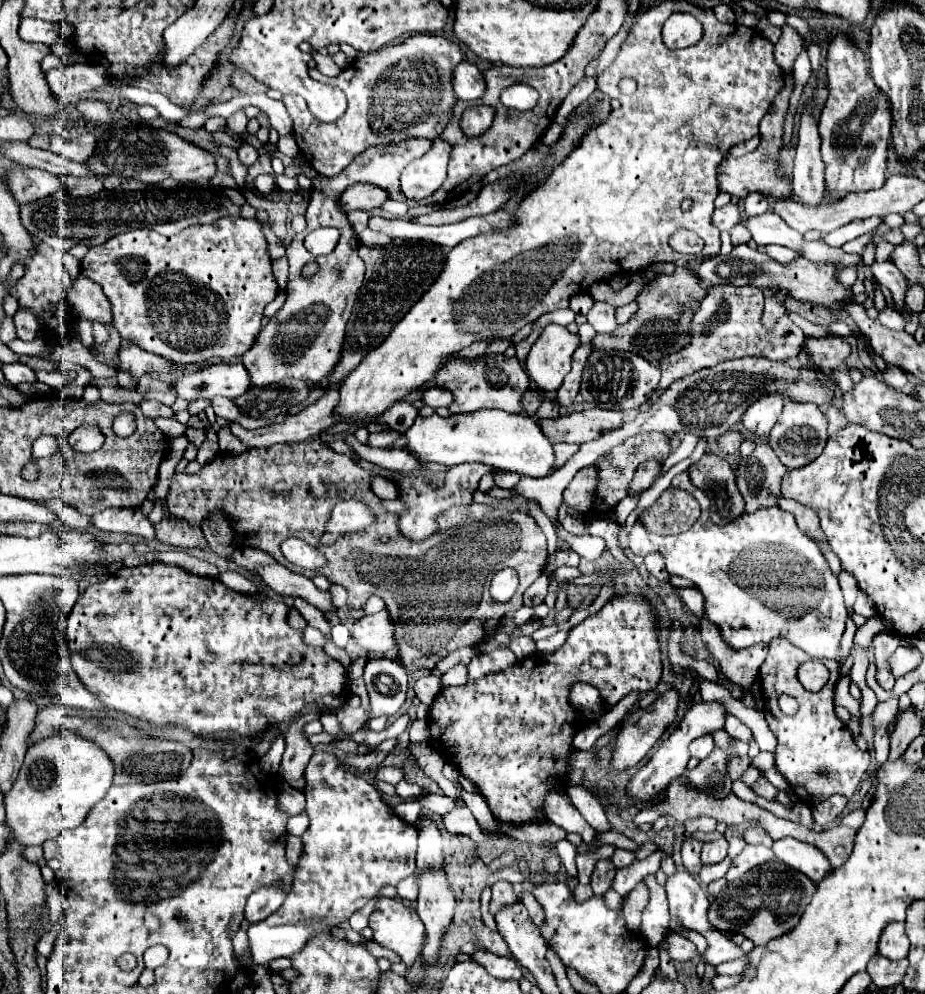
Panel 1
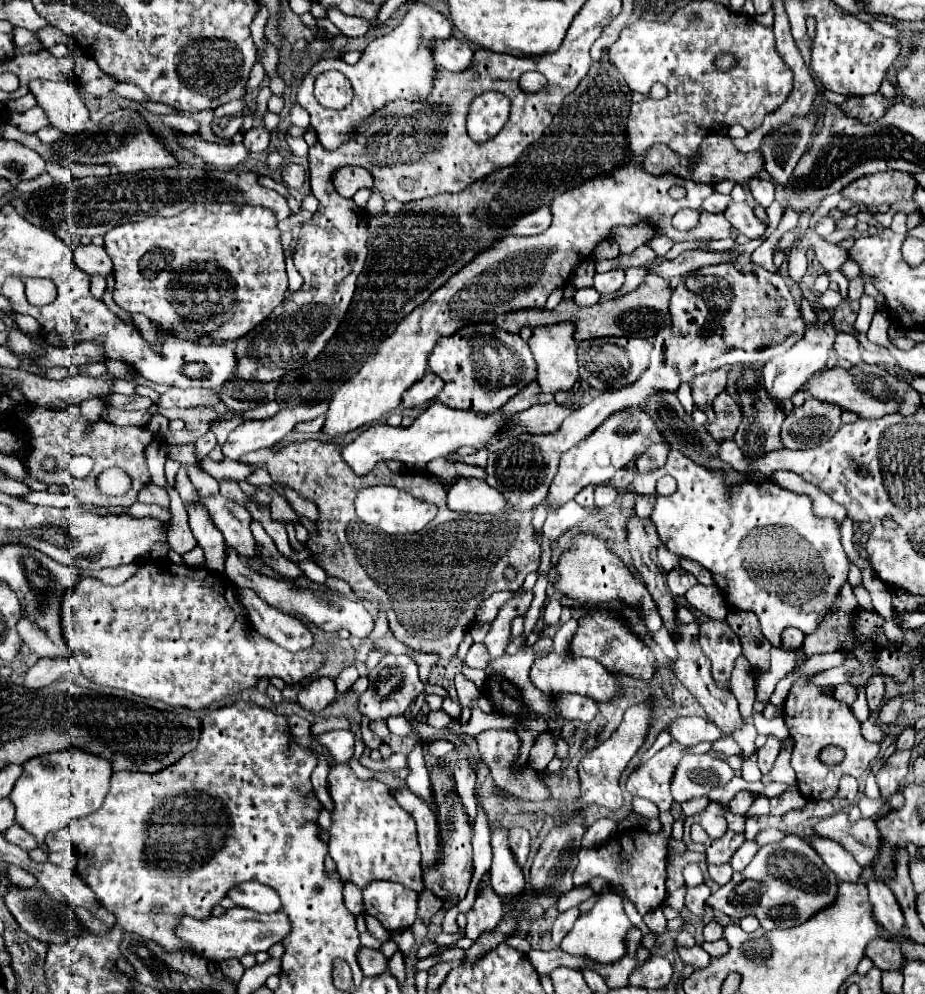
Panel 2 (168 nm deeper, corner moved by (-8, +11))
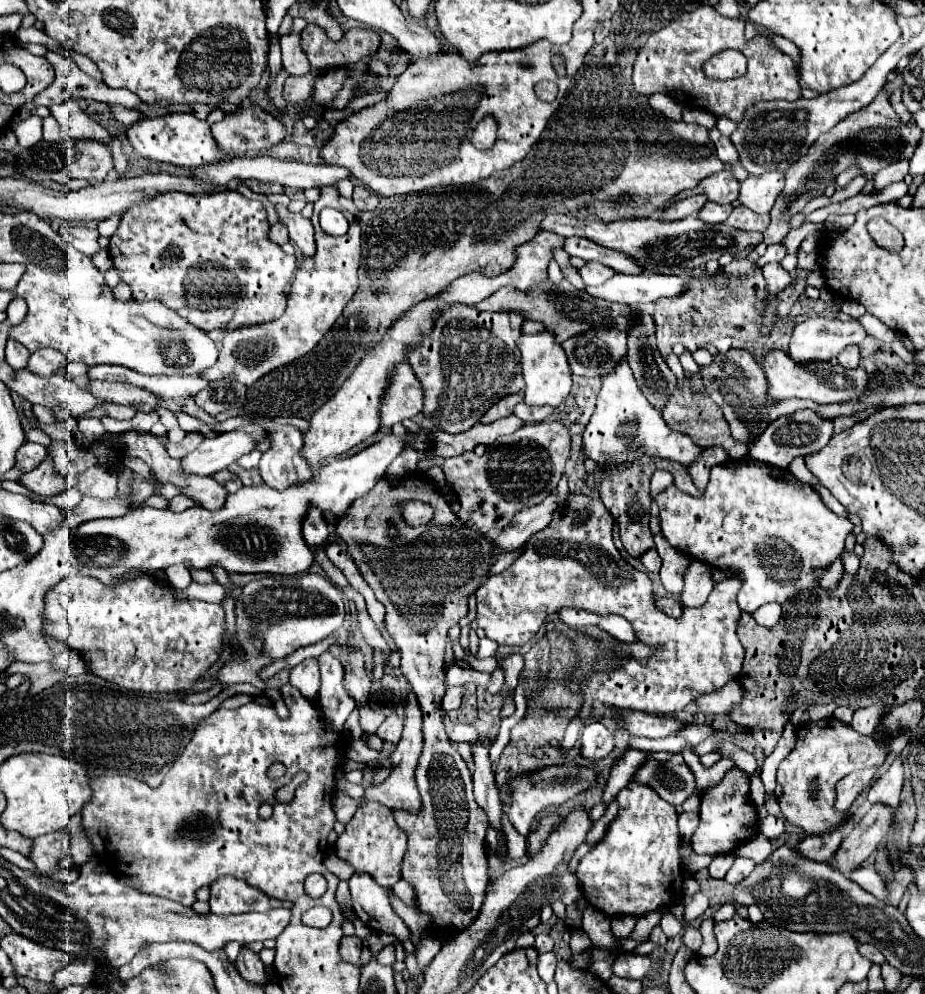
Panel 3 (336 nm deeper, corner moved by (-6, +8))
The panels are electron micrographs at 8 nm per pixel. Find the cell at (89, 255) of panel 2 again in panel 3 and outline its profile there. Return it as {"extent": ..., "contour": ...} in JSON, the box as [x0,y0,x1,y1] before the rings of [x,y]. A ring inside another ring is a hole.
{"extent":[59,224,99,256],"contour":[[[61,224],[59,234],[63,236],[65,242],[69,242],[73,248],[77,248],[87,256],[93,256],[99,250],[97,244],[99,232],[95,228],[87,228],[83,224]]]}

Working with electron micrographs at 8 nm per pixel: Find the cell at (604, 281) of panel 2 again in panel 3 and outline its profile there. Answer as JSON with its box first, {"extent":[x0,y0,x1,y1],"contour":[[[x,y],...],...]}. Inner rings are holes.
{"extent":[579,262,615,286],"contour":[[[585,262],[585,266],[579,268],[579,274],[581,274],[585,286],[597,286],[597,284],[609,280],[615,272],[607,266],[603,266],[601,262]]]}

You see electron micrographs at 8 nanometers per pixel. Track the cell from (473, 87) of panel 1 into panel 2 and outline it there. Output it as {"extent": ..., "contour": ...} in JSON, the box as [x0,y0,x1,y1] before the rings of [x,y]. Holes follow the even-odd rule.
{"extent":[433,35,473,73],"contour":[[[457,35],[445,41],[433,41],[433,55],[435,55],[435,63],[441,69],[447,69],[453,73],[469,69],[473,61],[471,45]]]}

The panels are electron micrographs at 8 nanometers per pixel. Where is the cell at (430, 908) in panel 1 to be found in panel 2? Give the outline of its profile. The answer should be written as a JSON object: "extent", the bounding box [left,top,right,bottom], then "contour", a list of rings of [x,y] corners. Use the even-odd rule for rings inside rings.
{"extent":[395,787,439,869],"contour":[[[407,787],[397,789],[395,799],[417,821],[419,845],[421,845],[421,855],[423,855],[421,867],[431,869],[431,865],[439,865],[439,821],[435,813],[431,813],[431,809]]]}

